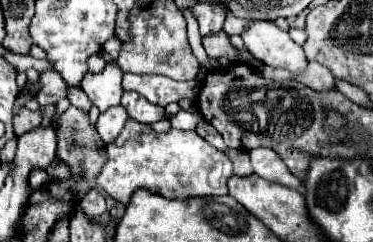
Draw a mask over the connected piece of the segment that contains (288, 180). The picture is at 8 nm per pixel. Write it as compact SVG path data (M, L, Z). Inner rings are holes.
M254 148L248 152L250 154L250 160L252 160L252 168L254 168L254 174L258 174L260 178L264 180L270 180L270 182L278 182L278 184L284 184L292 190L298 190L300 194L306 194L306 188L302 184L302 180L298 180L282 162L282 158L272 150L272 148Z

